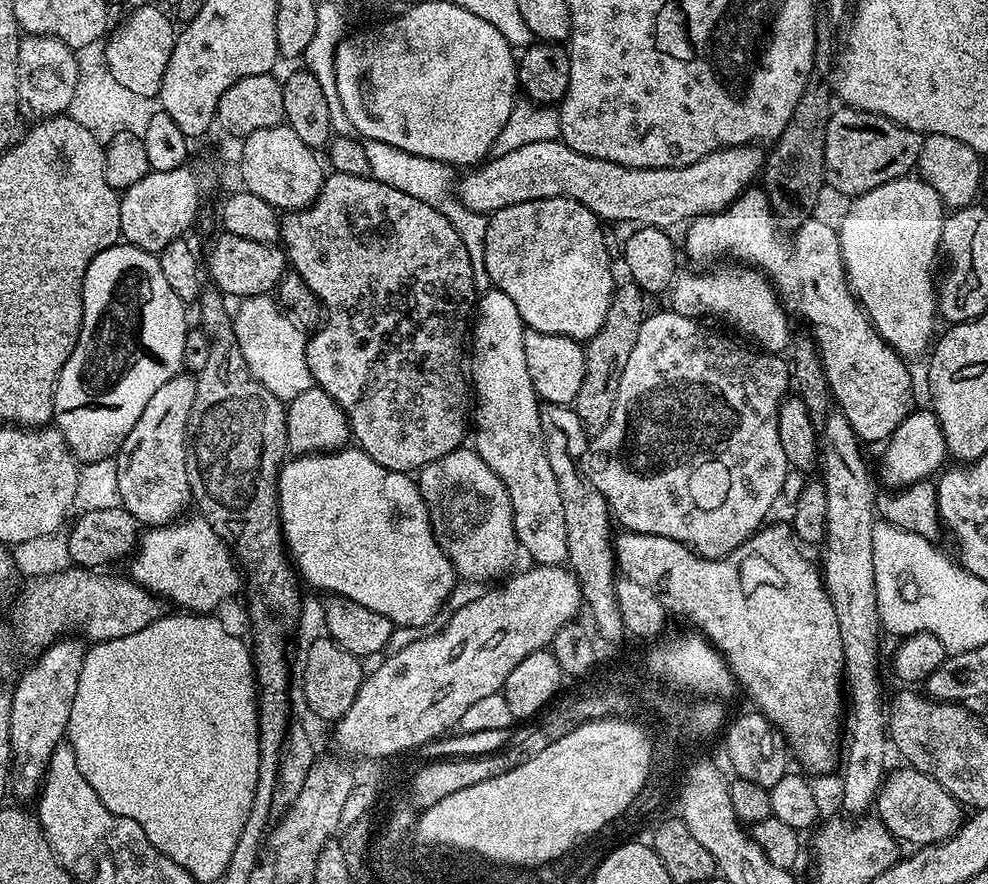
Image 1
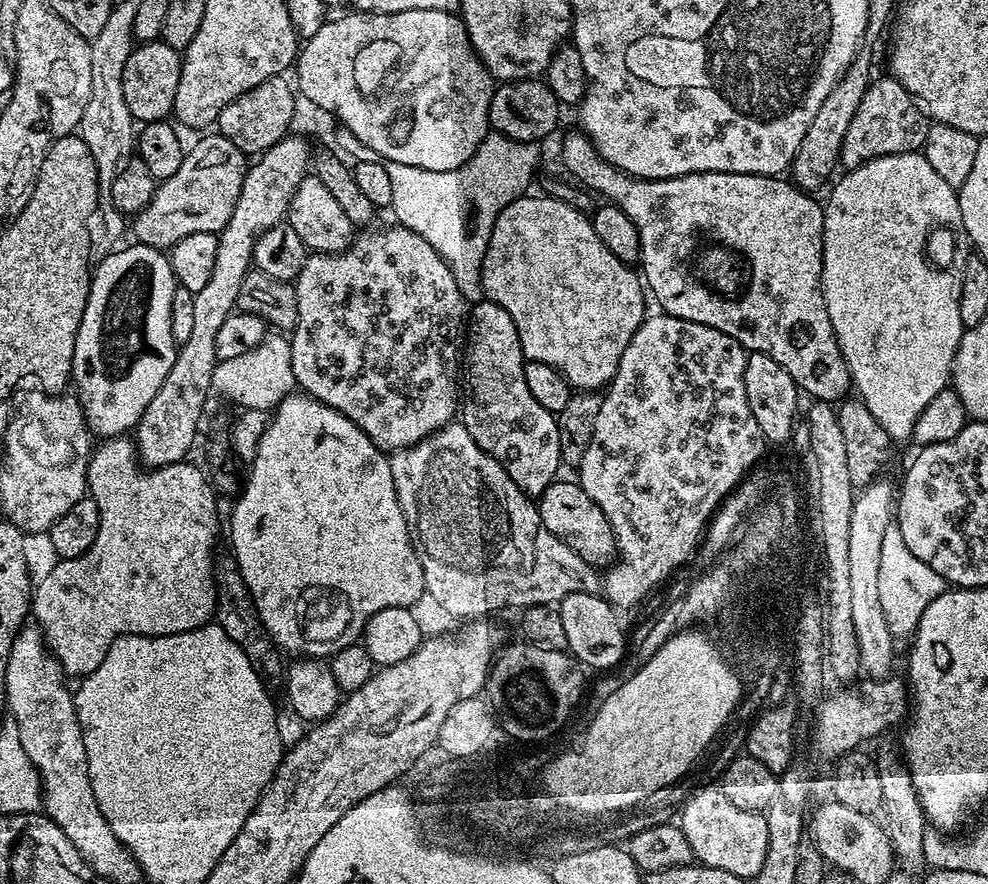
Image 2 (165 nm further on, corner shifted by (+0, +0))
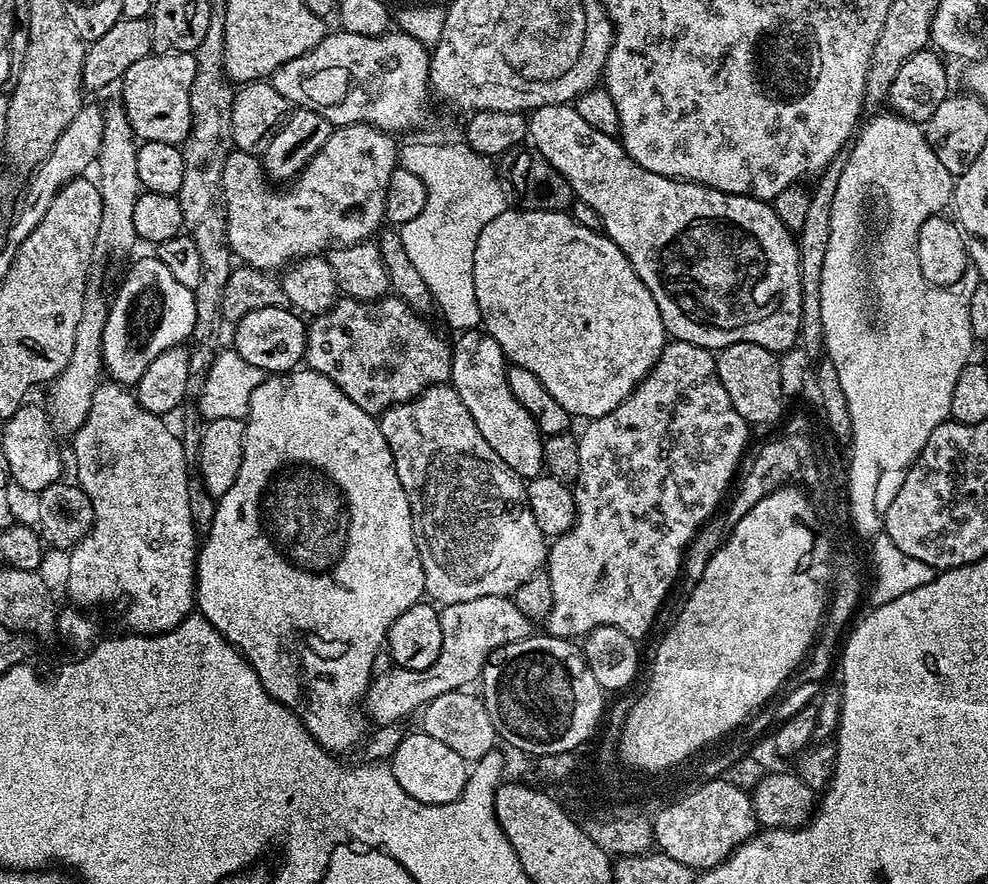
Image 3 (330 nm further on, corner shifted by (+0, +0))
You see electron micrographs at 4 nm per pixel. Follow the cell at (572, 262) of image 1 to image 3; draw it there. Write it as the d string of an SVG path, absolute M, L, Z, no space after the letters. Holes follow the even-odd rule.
M506 210L494 218L494 222L486 222L482 226L482 234L478 234L478 246L474 246L474 295L478 297L478 310L483 331L489 332L502 346L504 356L509 365L530 370L550 395L554 402L562 405L562 410L568 412L569 417L584 416L585 421L596 420L602 414L610 414L614 406L618 406L627 396L636 389L648 376L648 371L658 362L666 343L666 333L662 314L658 314L658 302L654 302L654 294L646 290L642 278L630 266L626 254L618 245L605 236L603 231L595 232L582 226L568 212L530 212L527 210Z

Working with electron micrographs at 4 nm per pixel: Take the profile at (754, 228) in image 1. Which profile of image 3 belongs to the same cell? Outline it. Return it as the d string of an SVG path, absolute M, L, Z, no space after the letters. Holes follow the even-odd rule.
M551 104L533 108L528 116L528 134L531 147L540 152L542 158L546 158L546 162L550 162L550 166L554 166L554 170L558 170L562 178L566 178L566 182L570 182L573 197L586 202L586 206L591 206L598 213L598 218L602 218L604 235L609 236L620 247L622 254L626 254L630 266L634 266L646 290L654 294L654 302L658 302L658 314L662 314L664 331L672 340L690 342L694 346L702 346L709 350L719 350L734 342L754 342L758 346L766 346L766 350L777 354L786 353L797 347L800 340L800 319L802 318L799 246L797 237L784 225L782 218L778 218L778 214L769 201L759 200L753 196L730 194L717 188L708 188L705 184L693 184L690 180L671 180L662 174L654 174L638 166L638 162L634 162L634 158L626 154L624 145L617 137L602 134L602 130L594 130L594 126L588 125L583 120L582 114L578 114L578 110L572 104Z

